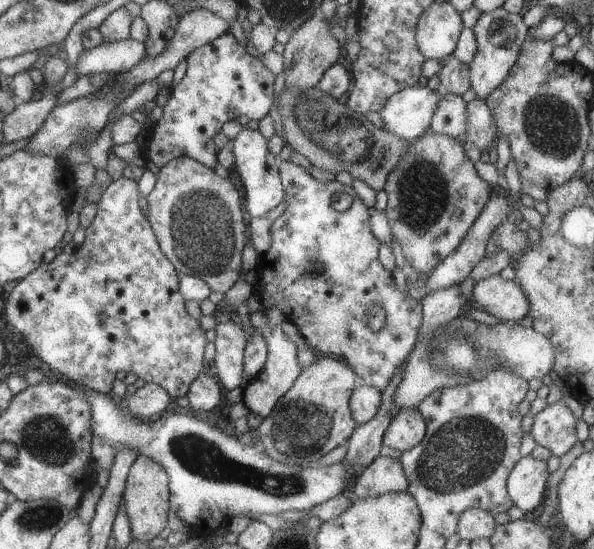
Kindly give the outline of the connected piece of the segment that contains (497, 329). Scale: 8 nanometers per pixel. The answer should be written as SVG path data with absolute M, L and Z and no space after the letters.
M461 314L453 317L447 325L435 325L429 333L418 337L405 362L401 381L393 393L393 407L389 415L394 416L399 409L417 407L435 389L439 391L443 387L477 381L495 367L507 366L513 375L525 381L541 379L553 367L553 346L548 337L537 333L532 327L513 325L513 322L497 321L490 326Z

